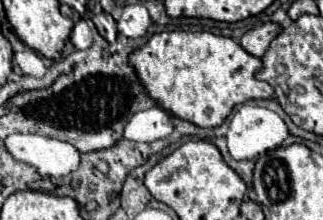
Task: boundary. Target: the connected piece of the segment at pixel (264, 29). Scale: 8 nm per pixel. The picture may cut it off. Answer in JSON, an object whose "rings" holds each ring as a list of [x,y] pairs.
{"rings":[[[265,23],[265,25],[257,27],[257,29],[247,31],[247,33],[241,37],[241,47],[243,47],[247,53],[251,53],[251,55],[261,57],[261,55],[267,51],[269,43],[275,39],[275,35],[277,35],[279,31],[281,31],[281,27],[279,27],[277,23]]]}

